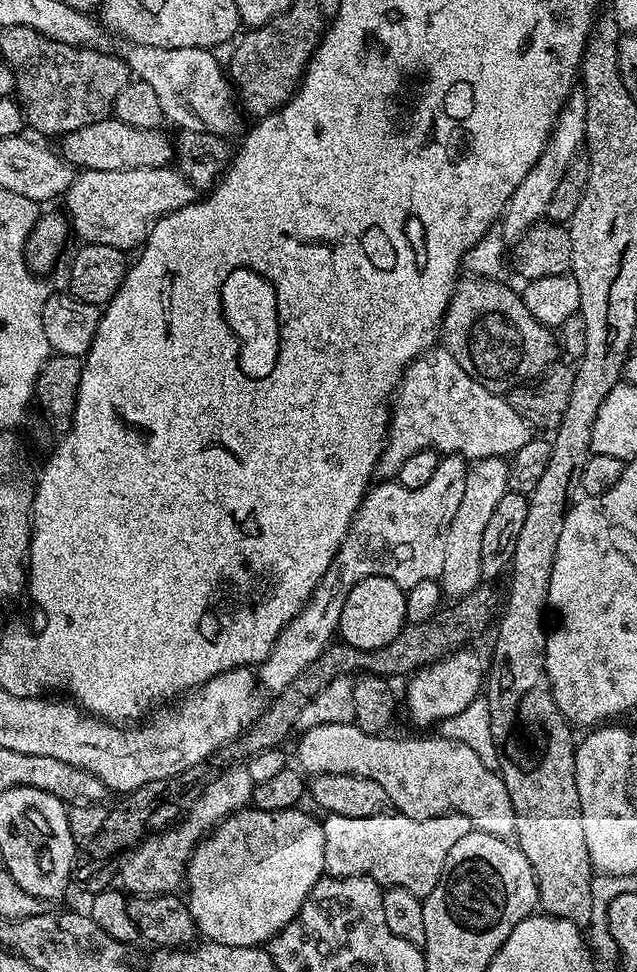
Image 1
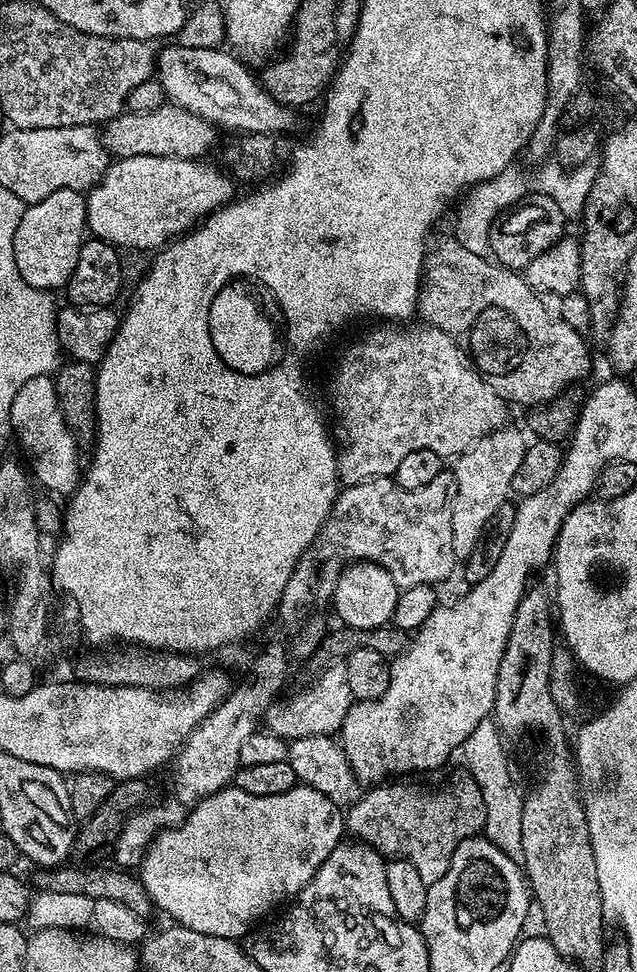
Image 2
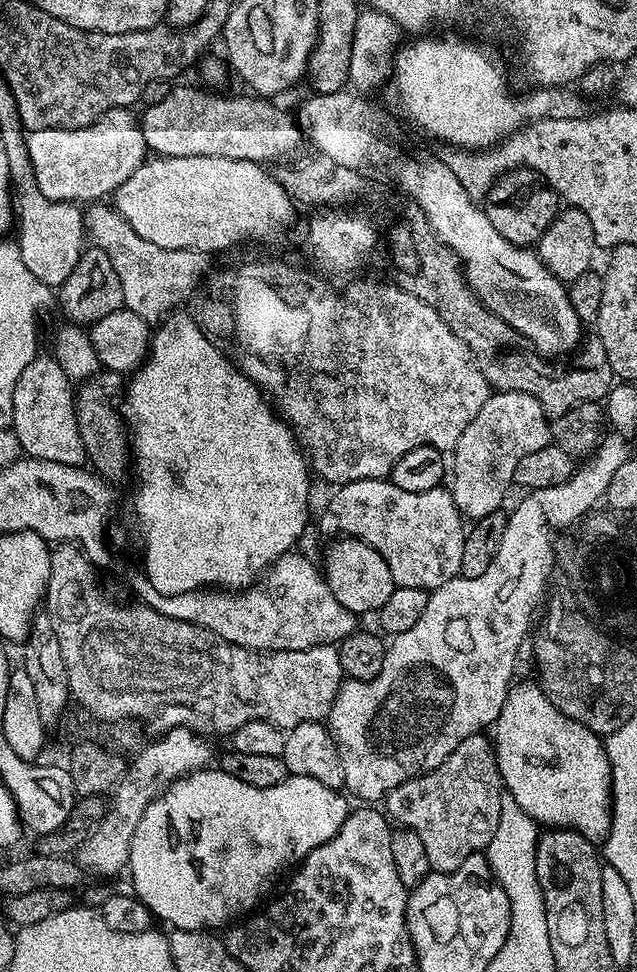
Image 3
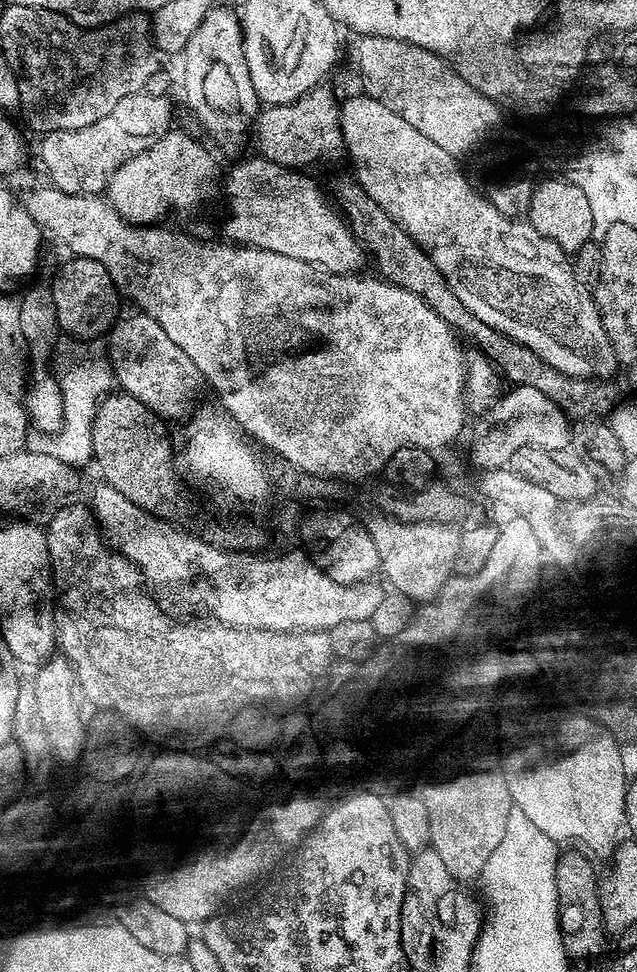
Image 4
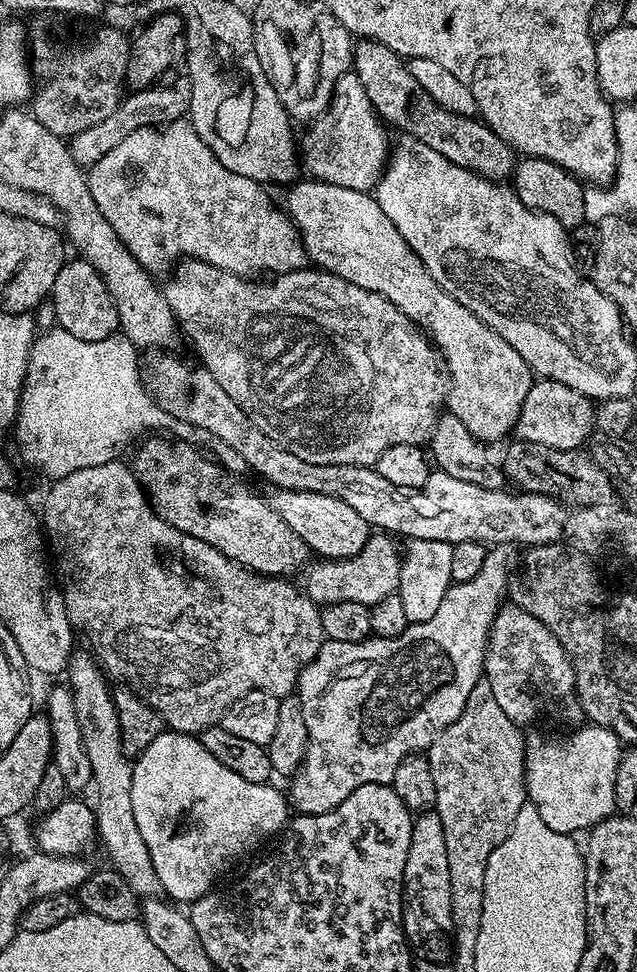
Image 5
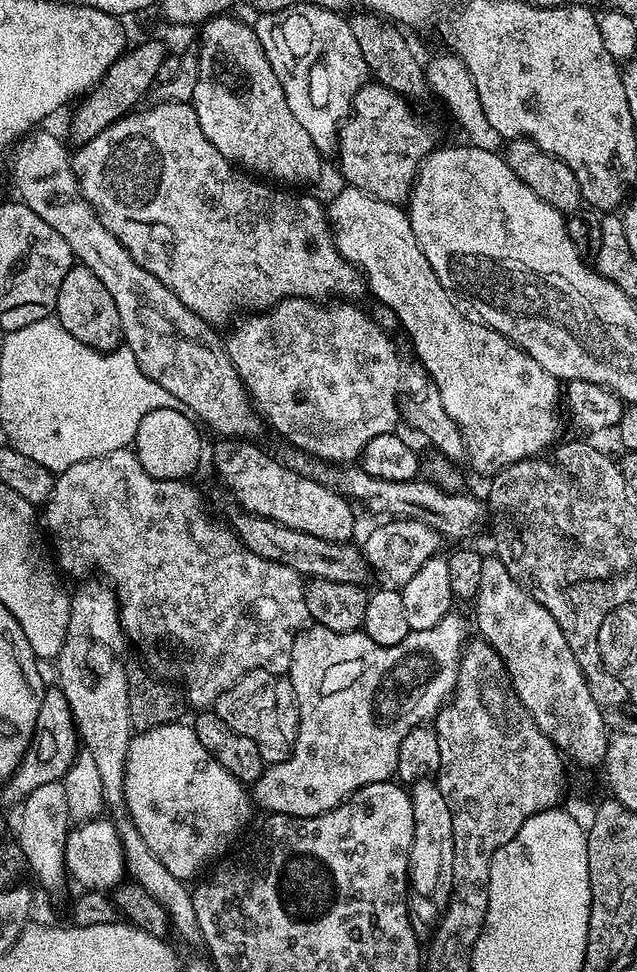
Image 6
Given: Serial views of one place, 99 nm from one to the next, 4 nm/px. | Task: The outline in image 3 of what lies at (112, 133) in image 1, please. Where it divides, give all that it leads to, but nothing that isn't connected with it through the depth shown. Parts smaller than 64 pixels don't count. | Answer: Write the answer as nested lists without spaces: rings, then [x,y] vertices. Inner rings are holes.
[[[169,87],[162,102],[147,105],[139,117],[140,129],[148,152],[156,156],[205,156],[206,158],[230,158],[231,160],[249,160],[255,164],[264,164],[268,160],[284,162],[295,157],[301,151],[302,133],[295,115],[291,111],[279,108],[276,102],[261,98],[255,94],[248,96],[211,96],[200,88]]]

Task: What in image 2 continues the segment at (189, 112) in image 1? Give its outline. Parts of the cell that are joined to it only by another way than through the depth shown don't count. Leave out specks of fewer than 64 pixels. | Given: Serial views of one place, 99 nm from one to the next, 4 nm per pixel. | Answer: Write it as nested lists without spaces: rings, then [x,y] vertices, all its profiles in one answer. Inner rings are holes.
[[[161,47],[158,52],[158,79],[165,97],[179,108],[190,110],[198,118],[224,128],[228,134],[281,134],[296,124],[297,113],[280,104],[254,75],[247,63],[223,47],[201,48]]]

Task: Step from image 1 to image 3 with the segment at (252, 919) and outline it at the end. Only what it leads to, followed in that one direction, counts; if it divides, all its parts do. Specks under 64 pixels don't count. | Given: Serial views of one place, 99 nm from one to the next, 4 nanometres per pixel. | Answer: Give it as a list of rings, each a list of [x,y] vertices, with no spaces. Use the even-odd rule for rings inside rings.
[[[216,766],[201,768],[198,772],[189,772],[188,775],[175,780],[165,792],[161,792],[159,796],[148,803],[146,812],[142,814],[142,822],[138,822],[138,830],[134,830],[134,842],[130,846],[130,858],[128,859],[128,868],[130,873],[132,872],[133,889],[131,888],[131,891],[137,900],[142,901],[149,908],[157,921],[165,920],[166,923],[172,924],[168,926],[173,929],[181,928],[195,932],[223,929],[229,922],[251,913],[257,907],[255,904],[259,902],[260,895],[267,890],[268,883],[279,872],[286,871],[288,867],[291,869],[293,866],[299,865],[300,861],[307,858],[319,844],[330,842],[330,838],[334,838],[334,834],[338,834],[342,822],[346,822],[350,811],[347,799],[349,800],[349,797],[343,791],[318,782],[318,778],[289,774],[282,782],[278,782],[278,786],[259,788],[258,786],[246,786],[246,782],[238,782],[238,778],[230,778],[230,774],[220,771]]]

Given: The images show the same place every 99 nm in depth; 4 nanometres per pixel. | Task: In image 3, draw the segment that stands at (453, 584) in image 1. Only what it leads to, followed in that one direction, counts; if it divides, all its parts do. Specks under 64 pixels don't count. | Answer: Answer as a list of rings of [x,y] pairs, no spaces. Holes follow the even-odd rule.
[[[493,391],[482,410],[474,414],[474,422],[462,430],[462,438],[458,438],[450,456],[450,491],[465,521],[475,522],[497,511],[518,462],[526,454],[534,454],[534,450],[542,450],[552,443],[550,418],[533,396]]]

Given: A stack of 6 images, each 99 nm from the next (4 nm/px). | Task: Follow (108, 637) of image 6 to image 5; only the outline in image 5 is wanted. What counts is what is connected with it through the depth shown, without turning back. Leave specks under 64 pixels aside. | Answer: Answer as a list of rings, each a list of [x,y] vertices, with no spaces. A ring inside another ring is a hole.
[[[73,651],[66,669],[66,684],[72,689],[78,726],[82,726],[82,746],[86,746],[86,758],[90,758],[91,787],[96,788],[95,833],[99,843],[104,843],[104,852],[112,863],[109,864],[111,871],[126,878],[126,886],[130,886],[134,895],[141,898],[156,898],[163,893],[164,887],[162,882],[158,882],[158,874],[154,874],[154,862],[150,862],[146,841],[138,830],[134,801],[130,799],[133,761],[124,754],[118,726],[118,710],[112,701],[114,692],[100,665],[87,651],[84,652]]]

